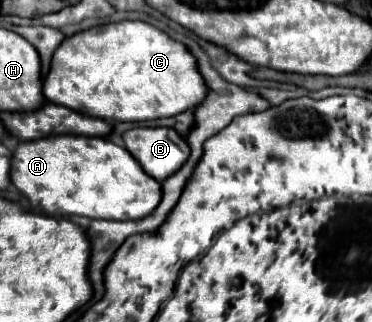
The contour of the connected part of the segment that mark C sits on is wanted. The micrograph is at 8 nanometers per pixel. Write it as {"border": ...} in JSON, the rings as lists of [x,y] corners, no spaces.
{"border":[[[125,20],[95,26],[65,38],[55,50],[51,70],[43,82],[43,94],[49,102],[107,122],[143,122],[177,116],[185,110],[197,108],[207,96],[207,84],[199,72],[199,64],[195,64],[195,56],[191,56],[191,50],[185,44],[175,42],[147,22]]]}

